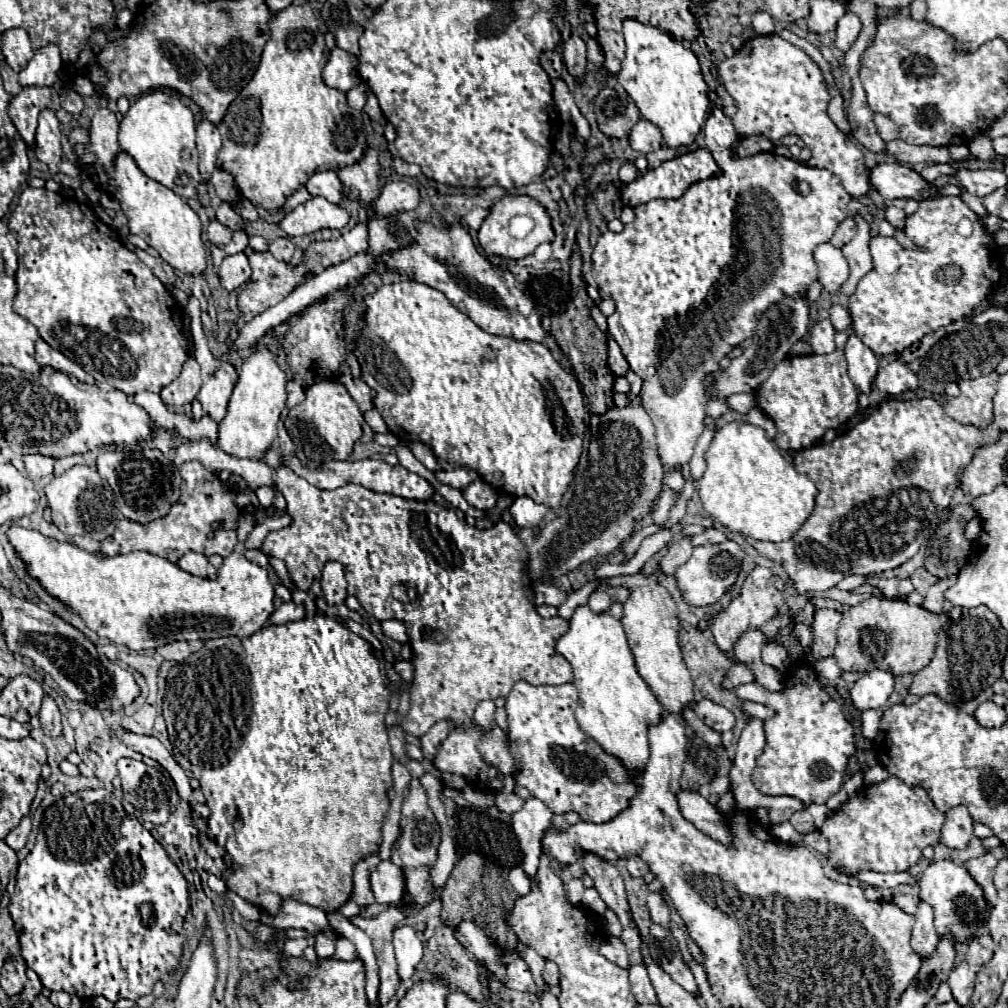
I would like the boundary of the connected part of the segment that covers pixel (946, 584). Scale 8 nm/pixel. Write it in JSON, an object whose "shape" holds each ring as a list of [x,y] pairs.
{"shape":[[[951,575],[941,581],[937,581],[929,593],[925,595],[925,601],[923,601],[923,607],[931,613],[943,613],[943,593],[956,583],[957,575]]]}

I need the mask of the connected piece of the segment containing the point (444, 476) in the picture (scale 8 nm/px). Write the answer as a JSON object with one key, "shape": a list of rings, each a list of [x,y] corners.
{"shape":[[[457,467],[457,469],[453,469],[453,471],[439,471],[439,473],[435,473],[435,477],[437,477],[441,483],[447,483],[447,485],[451,485],[451,487],[455,487],[455,489],[463,489],[463,487],[467,487],[471,481],[475,481],[475,479],[479,477],[479,473],[473,471],[473,469]]]}

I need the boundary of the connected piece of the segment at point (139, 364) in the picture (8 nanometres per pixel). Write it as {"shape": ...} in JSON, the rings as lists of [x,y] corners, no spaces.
{"shape":[[[27,187],[9,217],[9,231],[19,243],[19,269],[15,275],[17,297],[13,309],[37,327],[47,345],[83,367],[99,385],[115,387],[127,395],[137,391],[159,393],[179,377],[189,355],[181,309],[175,305],[167,287],[123,245],[111,227],[103,225],[91,211],[83,211],[75,199],[61,197],[47,189]]]}

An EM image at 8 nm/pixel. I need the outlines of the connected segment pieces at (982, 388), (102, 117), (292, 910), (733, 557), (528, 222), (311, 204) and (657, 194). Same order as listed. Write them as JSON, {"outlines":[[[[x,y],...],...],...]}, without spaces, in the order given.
{"outlines":[[[[989,373],[971,381],[961,381],[959,389],[961,389],[959,397],[943,395],[945,413],[963,425],[985,427],[993,415],[997,373]]],[[[99,107],[93,115],[91,129],[89,129],[89,133],[91,133],[91,153],[107,169],[113,169],[113,159],[119,153],[117,131],[119,131],[117,115],[109,107]]],[[[283,899],[279,911],[275,915],[269,915],[265,911],[261,911],[261,923],[269,925],[277,931],[285,931],[285,929],[309,929],[309,931],[323,931],[331,937],[335,937],[329,931],[329,923],[327,923],[327,913],[319,907],[295,901],[295,899]]],[[[725,541],[719,545],[705,545],[705,547],[695,547],[693,555],[689,557],[687,563],[683,563],[675,571],[677,585],[689,605],[711,605],[721,595],[735,583],[739,569],[741,569],[741,559],[743,559],[743,549],[735,541]]],[[[505,195],[503,199],[495,201],[493,207],[489,209],[489,215],[481,225],[477,239],[479,245],[485,249],[485,253],[509,259],[523,259],[531,255],[537,245],[545,241],[551,243],[555,239],[555,233],[547,209],[537,199],[529,195]]],[[[311,197],[303,205],[295,207],[291,213],[285,213],[277,223],[287,235],[301,237],[319,229],[343,229],[349,221],[349,215],[339,205],[331,205],[323,197]]],[[[695,149],[691,153],[679,155],[675,159],[669,159],[665,163],[661,163],[657,169],[649,169],[643,177],[639,177],[633,183],[625,185],[625,191],[621,195],[621,201],[623,201],[623,205],[635,207],[635,205],[647,203],[651,199],[677,199],[695,181],[703,181],[703,179],[715,177],[715,175],[719,175],[719,165],[713,161],[711,153],[707,149]]]]}

